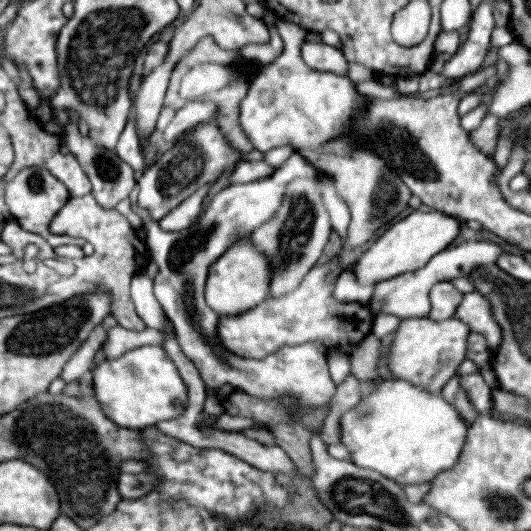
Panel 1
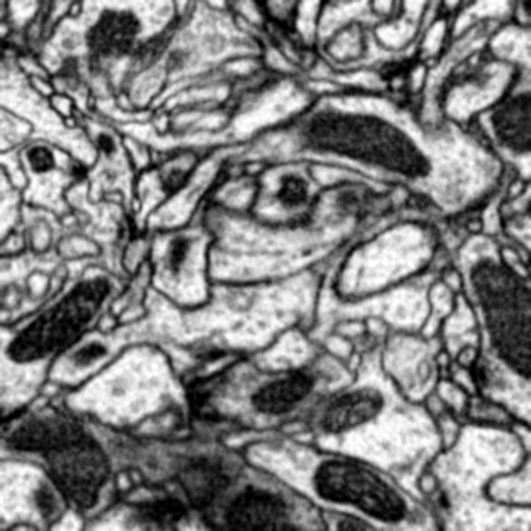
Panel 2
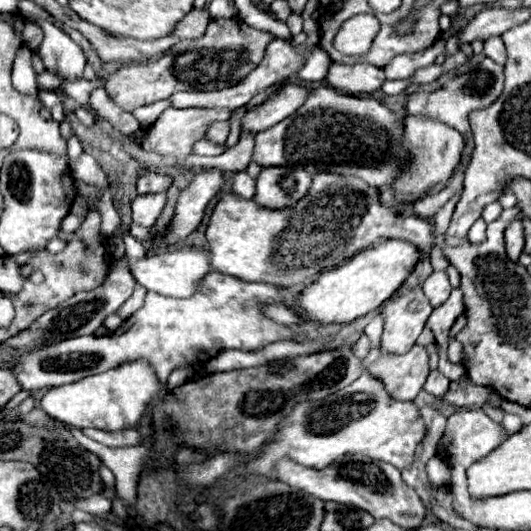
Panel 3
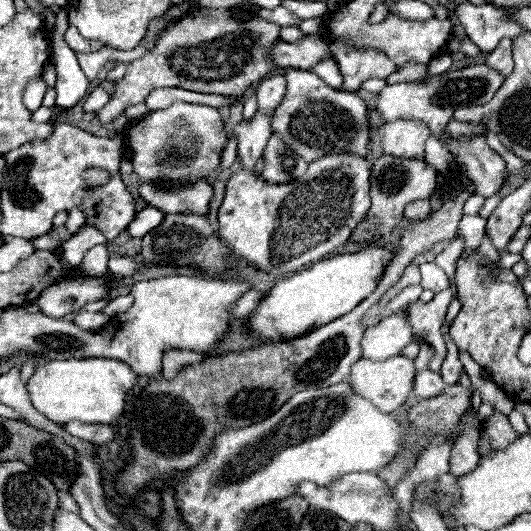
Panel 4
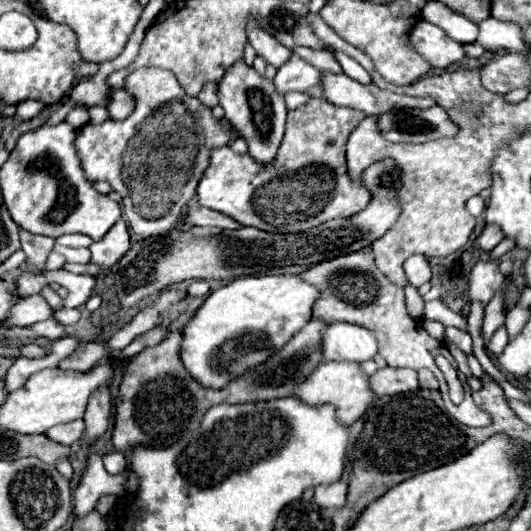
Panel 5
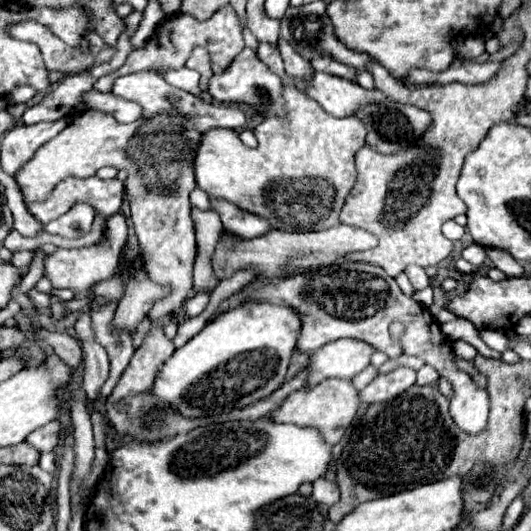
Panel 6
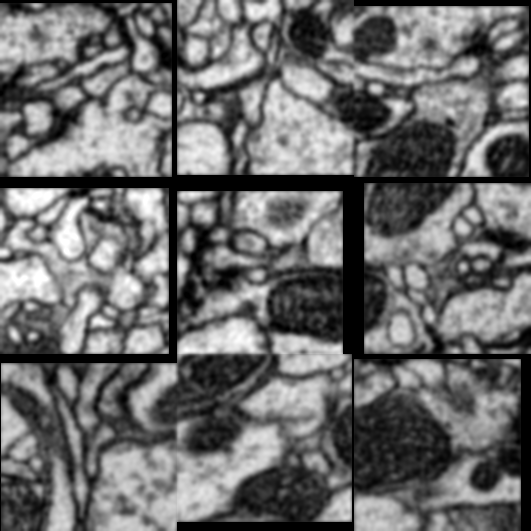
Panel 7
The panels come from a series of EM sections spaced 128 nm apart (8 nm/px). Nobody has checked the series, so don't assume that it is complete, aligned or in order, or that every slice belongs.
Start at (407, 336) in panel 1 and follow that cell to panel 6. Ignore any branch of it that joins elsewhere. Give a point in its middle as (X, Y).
(333, 406)

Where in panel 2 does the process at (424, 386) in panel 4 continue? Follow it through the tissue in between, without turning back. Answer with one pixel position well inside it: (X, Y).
(452, 394)

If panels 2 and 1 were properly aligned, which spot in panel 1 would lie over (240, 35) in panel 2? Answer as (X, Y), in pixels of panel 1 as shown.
(249, 24)

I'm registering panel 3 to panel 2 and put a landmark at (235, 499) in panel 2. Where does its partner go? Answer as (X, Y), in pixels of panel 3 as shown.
(234, 516)

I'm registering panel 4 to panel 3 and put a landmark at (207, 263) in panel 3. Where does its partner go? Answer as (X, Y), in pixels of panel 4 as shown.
(213, 263)

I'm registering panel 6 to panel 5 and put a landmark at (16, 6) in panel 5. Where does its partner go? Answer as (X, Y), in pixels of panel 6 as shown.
(5, 11)

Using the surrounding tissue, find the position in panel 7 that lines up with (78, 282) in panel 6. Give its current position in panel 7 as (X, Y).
(66, 293)

